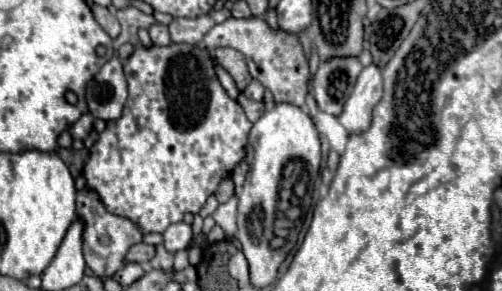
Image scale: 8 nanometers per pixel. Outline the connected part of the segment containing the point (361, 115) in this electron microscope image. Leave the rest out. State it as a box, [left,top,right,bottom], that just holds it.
[338,64,382,134]

